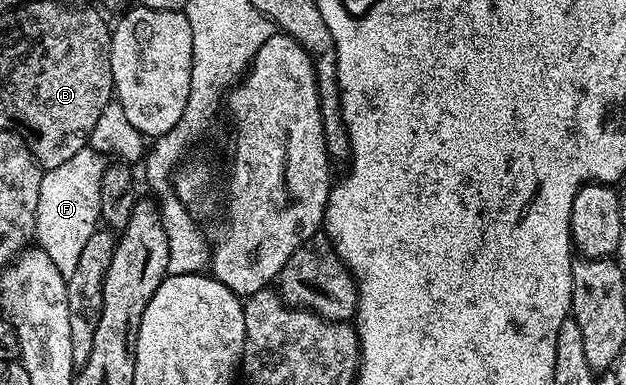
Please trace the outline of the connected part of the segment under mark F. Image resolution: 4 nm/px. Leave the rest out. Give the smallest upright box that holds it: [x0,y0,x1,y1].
[35,147,106,279]

